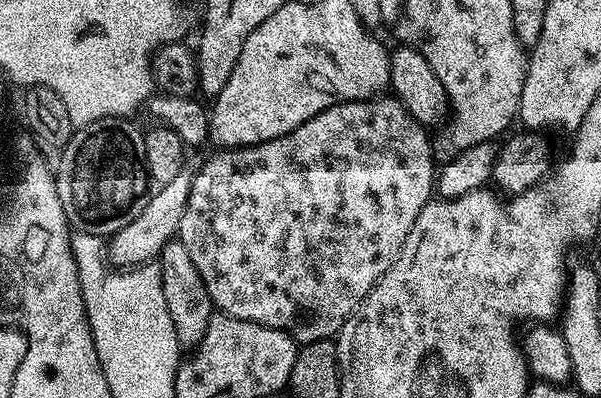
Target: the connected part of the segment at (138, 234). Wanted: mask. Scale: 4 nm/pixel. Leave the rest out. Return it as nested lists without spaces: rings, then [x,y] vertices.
[[[185,169],[170,181],[166,181],[157,193],[149,194],[148,204],[126,225],[126,229],[118,229],[118,233],[110,239],[110,259],[117,268],[131,269],[146,263],[159,260],[162,249],[171,239],[177,238],[182,221],[182,213],[186,213],[186,201],[190,197],[193,172]]]

